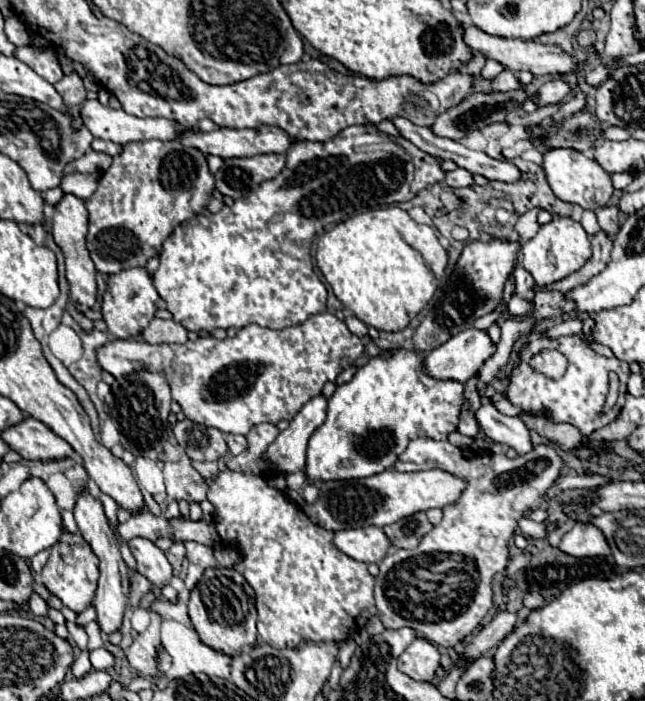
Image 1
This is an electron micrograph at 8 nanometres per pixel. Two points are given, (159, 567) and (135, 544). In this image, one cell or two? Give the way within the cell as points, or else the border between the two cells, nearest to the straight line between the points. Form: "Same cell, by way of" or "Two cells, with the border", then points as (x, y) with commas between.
Same cell, by way of (144, 549)

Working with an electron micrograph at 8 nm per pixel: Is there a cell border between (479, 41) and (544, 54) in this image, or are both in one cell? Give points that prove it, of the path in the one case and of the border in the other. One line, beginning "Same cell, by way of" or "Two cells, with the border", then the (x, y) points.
Same cell, by way of (513, 55)

